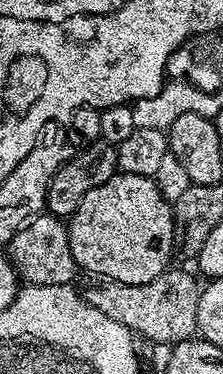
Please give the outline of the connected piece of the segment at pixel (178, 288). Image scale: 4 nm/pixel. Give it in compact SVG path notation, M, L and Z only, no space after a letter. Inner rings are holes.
M166 270L146 285L122 285L111 281L93 283L96 283L93 287L83 288L84 300L94 305L94 309L102 309L106 317L114 317L114 321L126 325L141 340L148 339L149 344L180 343L197 334L198 301L202 287L196 284L194 276L184 271Z

